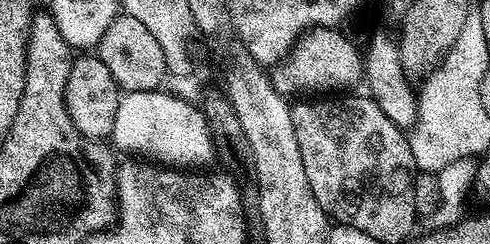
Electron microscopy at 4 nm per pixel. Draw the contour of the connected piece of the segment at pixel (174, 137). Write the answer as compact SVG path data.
M160 88L158 90L128 90L122 95L117 104L117 120L113 120L113 132L110 136L110 141L113 143L116 151L122 152L127 156L138 156L140 159L146 160L152 164L166 166L168 168L203 168L207 161L212 161L215 158L215 143L211 140L211 133L207 127L207 121L203 115L202 110L194 101L186 102L183 98L178 98L175 94L166 94L166 89Z

